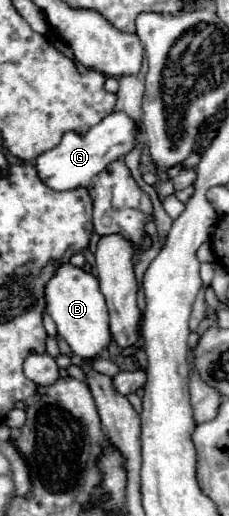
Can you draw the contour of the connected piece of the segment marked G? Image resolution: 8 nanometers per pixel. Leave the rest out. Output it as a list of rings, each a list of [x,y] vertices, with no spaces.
[[[124,111],[110,113],[98,125],[94,125],[86,135],[66,133],[62,137],[60,145],[56,145],[54,149],[40,155],[36,159],[38,175],[48,187],[52,187],[56,191],[90,185],[92,179],[100,171],[104,171],[110,163],[122,159],[126,153],[130,153],[136,147],[136,141],[134,141],[136,131],[138,131],[138,123],[132,117],[128,117]]]

